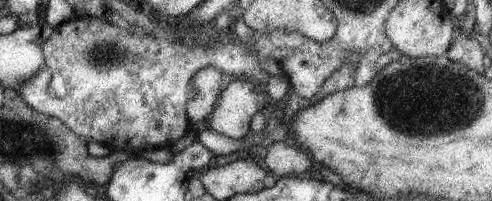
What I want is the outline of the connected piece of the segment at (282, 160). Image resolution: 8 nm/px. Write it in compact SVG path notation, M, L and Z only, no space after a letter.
M275 141L267 152L266 164L271 174L277 178L287 174L301 174L313 167L305 150L291 141Z

